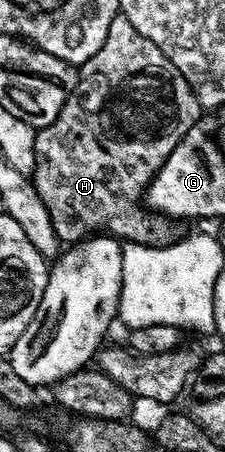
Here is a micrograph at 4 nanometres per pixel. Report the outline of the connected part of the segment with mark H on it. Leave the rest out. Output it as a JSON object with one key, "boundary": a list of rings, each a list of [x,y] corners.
{"boundary":[[[124,16],[111,20],[103,48],[80,67],[77,86],[69,93],[59,116],[55,116],[50,126],[37,130],[37,163],[31,181],[51,216],[58,239],[65,244],[76,244],[104,232],[126,243],[168,243],[170,219],[156,212],[146,212],[139,205],[139,199],[179,140],[187,136],[192,126],[198,125],[200,114],[203,114],[203,107],[191,84],[187,84],[179,68],[167,60],[165,53],[139,33],[131,20]]]}

